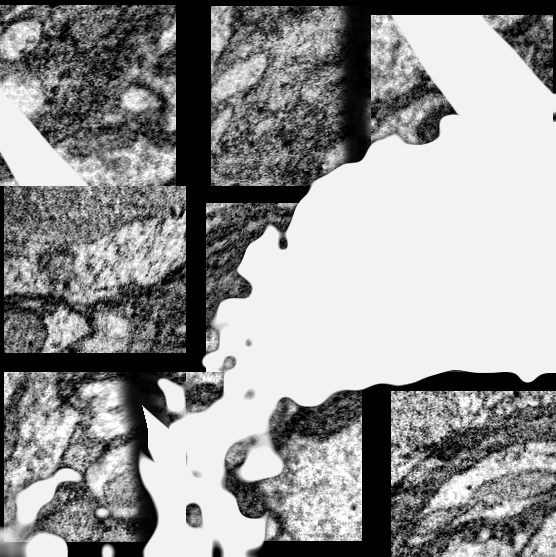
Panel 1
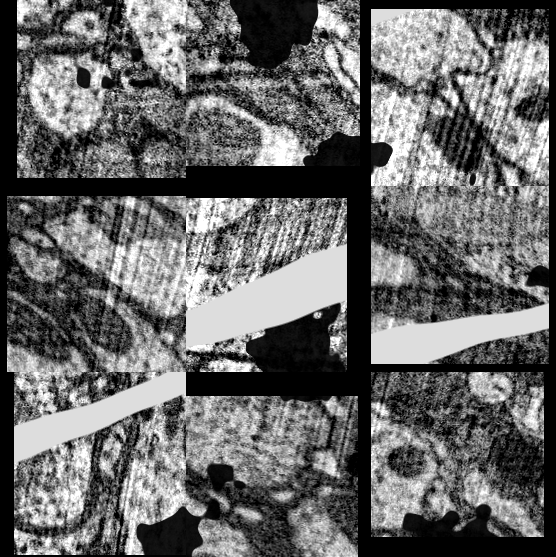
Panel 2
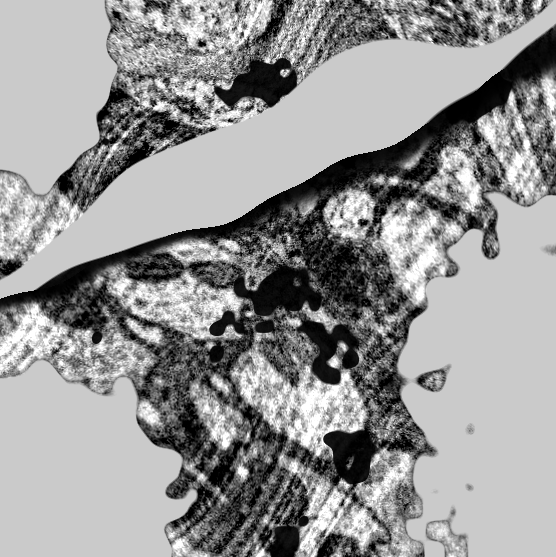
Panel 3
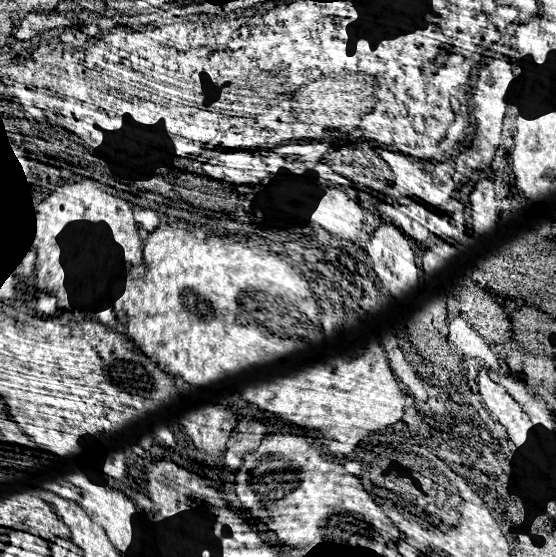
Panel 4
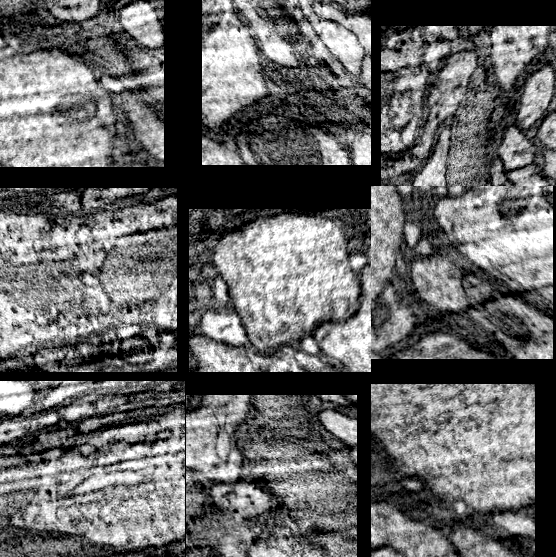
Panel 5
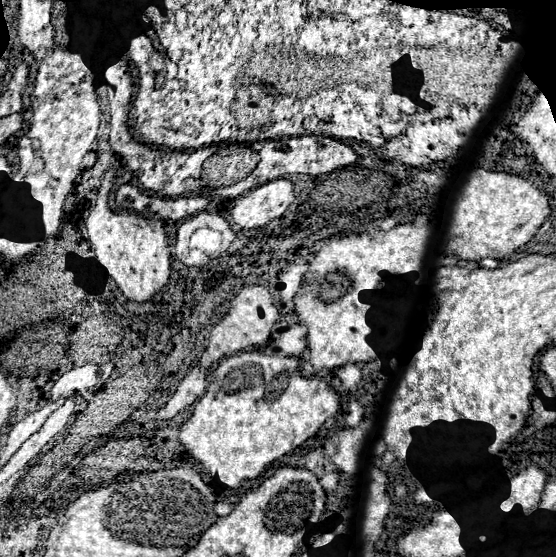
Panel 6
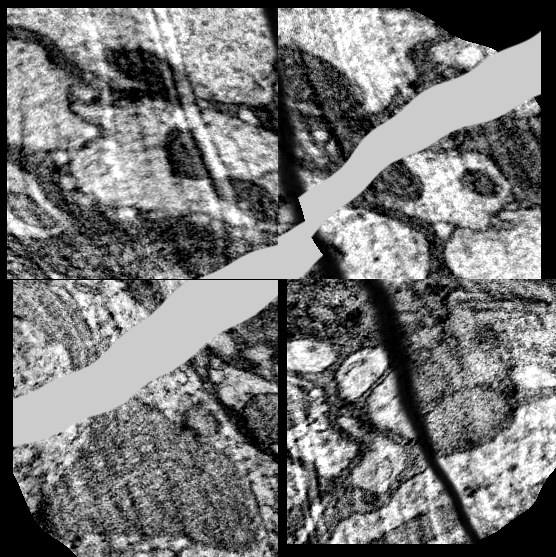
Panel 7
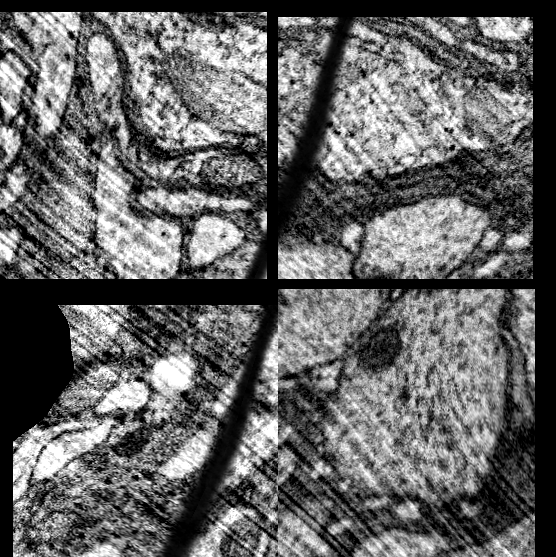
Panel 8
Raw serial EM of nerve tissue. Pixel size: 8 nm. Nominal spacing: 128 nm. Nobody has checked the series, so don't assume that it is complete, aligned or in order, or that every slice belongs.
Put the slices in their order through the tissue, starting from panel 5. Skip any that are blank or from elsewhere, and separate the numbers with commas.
5, 8, 4, 6, 2, 3, 7, 1

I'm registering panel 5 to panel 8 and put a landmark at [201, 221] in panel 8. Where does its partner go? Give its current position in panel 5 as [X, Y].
[151, 9]

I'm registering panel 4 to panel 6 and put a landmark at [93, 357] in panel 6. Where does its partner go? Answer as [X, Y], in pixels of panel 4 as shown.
[470, 324]

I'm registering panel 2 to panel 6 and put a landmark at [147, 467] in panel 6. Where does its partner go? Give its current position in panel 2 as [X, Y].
[235, 102]

